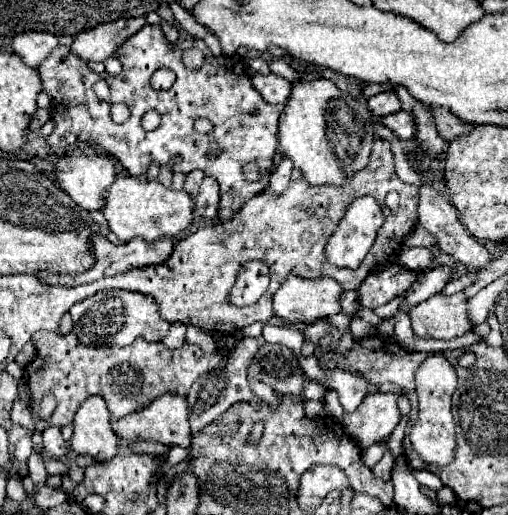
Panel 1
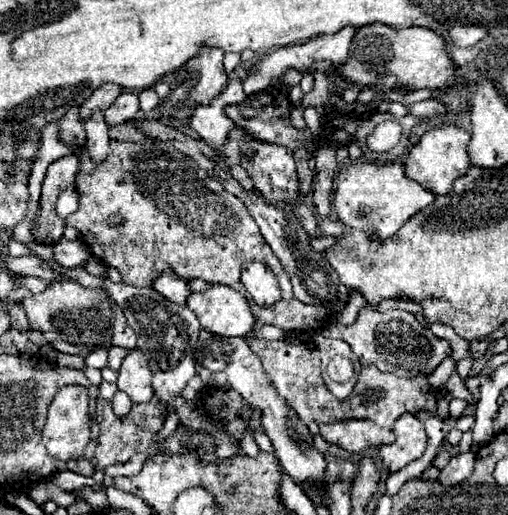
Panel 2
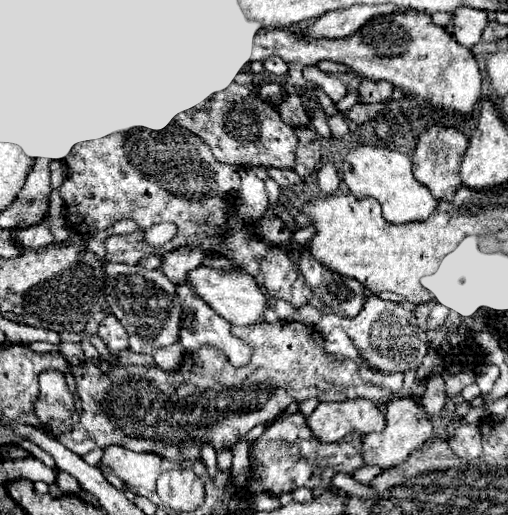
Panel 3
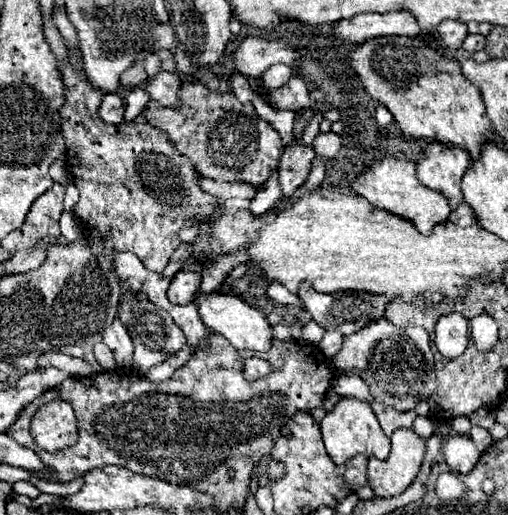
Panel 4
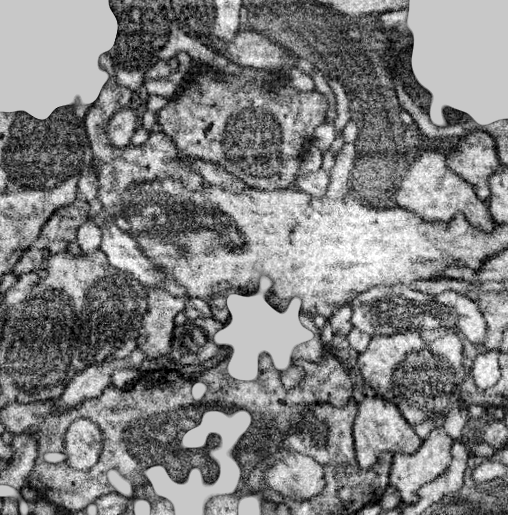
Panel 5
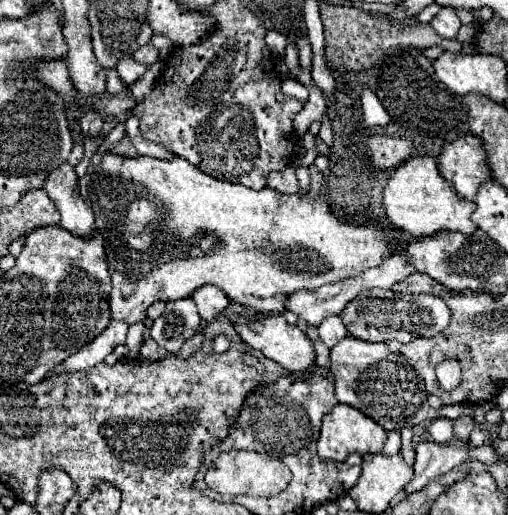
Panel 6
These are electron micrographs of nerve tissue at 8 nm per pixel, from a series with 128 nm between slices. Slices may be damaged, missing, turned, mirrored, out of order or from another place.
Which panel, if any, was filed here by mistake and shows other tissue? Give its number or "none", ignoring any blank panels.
none

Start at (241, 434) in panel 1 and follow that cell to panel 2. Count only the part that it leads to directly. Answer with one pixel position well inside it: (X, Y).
(248, 488)

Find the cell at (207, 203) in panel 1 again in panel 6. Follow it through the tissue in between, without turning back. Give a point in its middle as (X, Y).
(220, 105)

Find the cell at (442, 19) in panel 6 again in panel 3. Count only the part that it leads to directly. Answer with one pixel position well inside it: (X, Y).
(468, 28)

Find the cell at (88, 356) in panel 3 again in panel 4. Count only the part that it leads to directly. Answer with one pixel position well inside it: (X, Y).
(66, 305)

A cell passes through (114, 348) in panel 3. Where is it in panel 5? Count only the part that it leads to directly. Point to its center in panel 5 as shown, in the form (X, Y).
(156, 336)

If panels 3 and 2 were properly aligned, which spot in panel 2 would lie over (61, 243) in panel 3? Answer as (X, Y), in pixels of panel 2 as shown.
(77, 264)

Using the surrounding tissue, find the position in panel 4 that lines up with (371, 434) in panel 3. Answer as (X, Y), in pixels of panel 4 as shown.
(381, 457)

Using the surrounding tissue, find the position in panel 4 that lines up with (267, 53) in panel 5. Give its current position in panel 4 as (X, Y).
(252, 50)

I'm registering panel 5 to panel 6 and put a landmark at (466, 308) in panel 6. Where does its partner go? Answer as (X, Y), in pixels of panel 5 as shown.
(493, 306)

